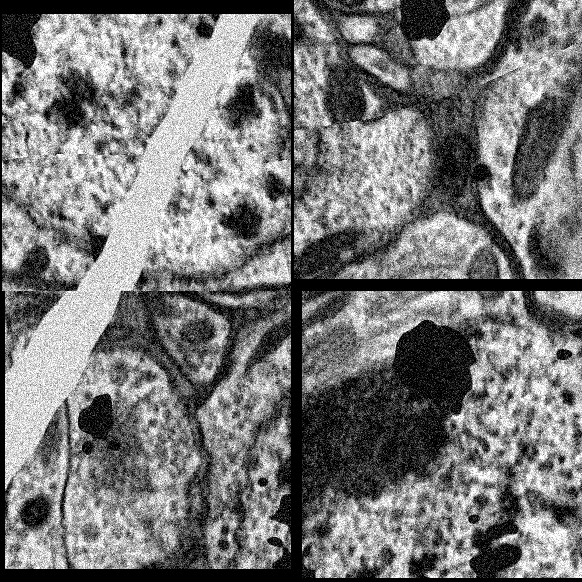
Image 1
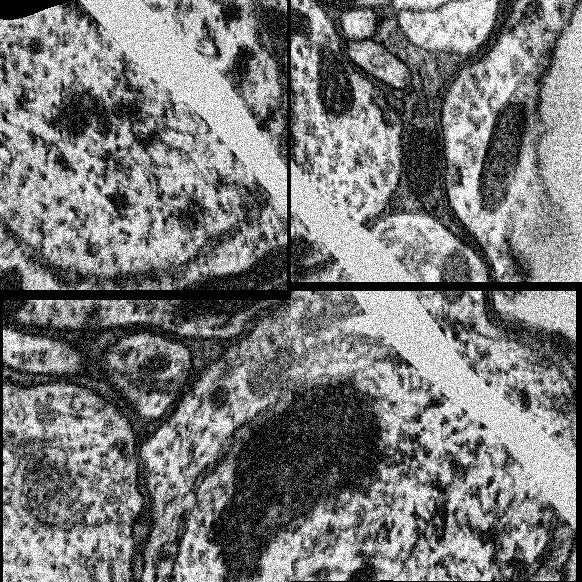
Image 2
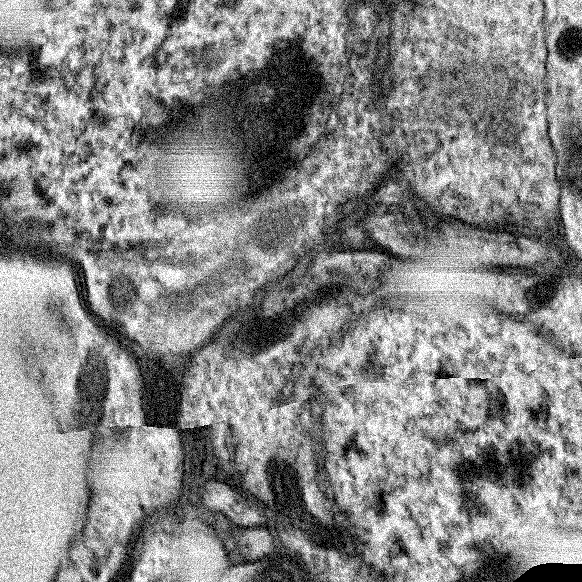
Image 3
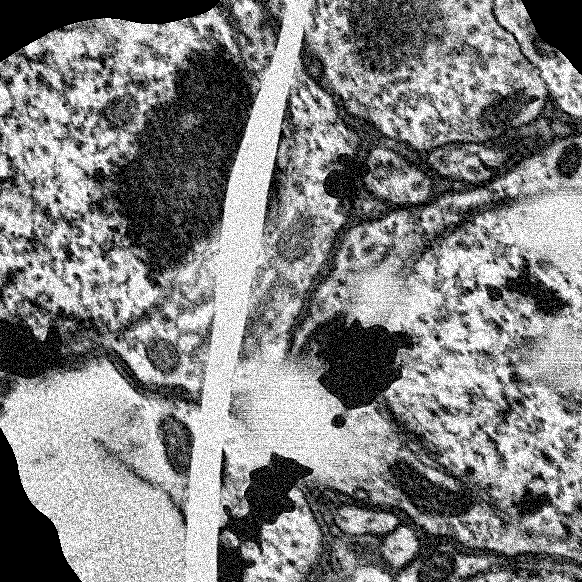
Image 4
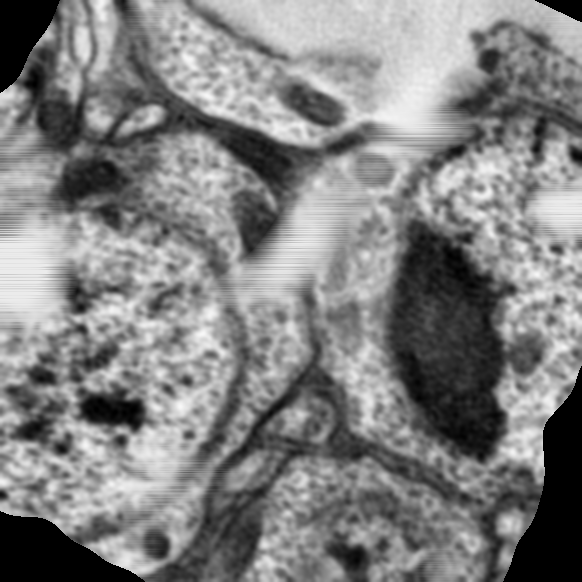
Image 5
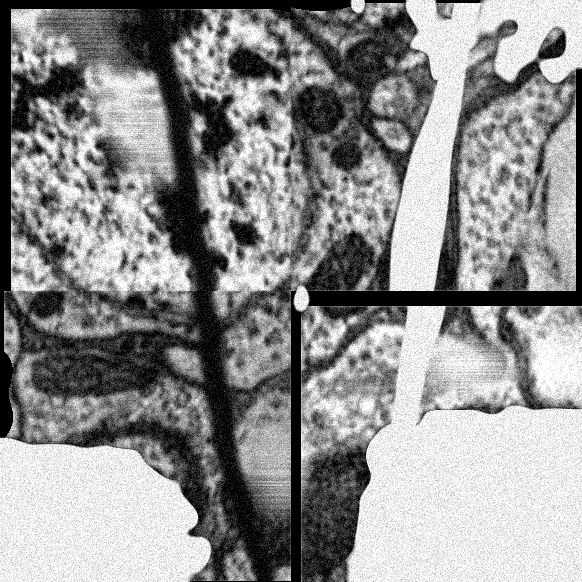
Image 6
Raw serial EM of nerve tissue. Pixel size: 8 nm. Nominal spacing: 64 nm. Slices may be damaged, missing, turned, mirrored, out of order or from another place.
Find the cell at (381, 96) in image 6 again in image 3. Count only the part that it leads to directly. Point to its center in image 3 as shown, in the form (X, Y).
(254, 544)

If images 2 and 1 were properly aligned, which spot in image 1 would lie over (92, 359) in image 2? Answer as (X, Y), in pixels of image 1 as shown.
(157, 315)

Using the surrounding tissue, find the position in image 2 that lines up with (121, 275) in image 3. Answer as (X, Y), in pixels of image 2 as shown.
(451, 305)

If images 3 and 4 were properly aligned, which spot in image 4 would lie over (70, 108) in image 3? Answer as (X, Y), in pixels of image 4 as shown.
(26, 221)

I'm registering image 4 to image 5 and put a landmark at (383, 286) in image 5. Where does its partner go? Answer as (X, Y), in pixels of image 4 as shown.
(207, 246)

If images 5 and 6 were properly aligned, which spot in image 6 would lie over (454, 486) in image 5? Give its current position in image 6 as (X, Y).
(222, 553)

